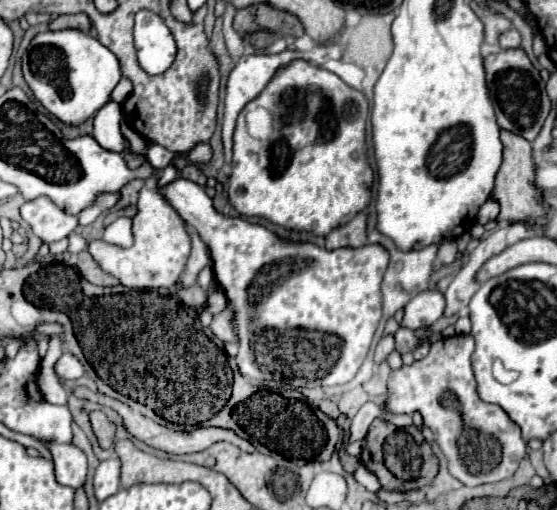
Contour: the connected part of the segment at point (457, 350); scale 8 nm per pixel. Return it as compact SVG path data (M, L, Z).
M458 334L452 338L442 338L430 346L428 356L414 360L412 364L402 364L398 370L392 370L388 378L388 408L390 414L408 414L420 412L424 424L436 434L436 442L448 460L448 472L466 486L478 486L486 482L500 482L510 478L520 460L526 456L526 440L520 434L520 426L510 420L510 416L498 406L480 400L476 392L476 378L472 372L470 356L474 352L474 338L470 334Z

